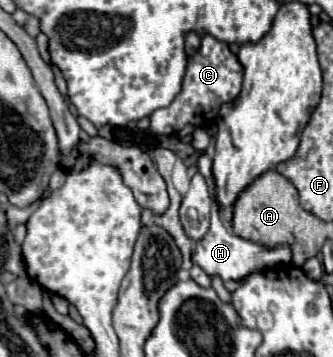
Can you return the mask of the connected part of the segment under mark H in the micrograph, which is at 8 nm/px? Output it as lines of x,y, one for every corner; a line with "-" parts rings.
207,153
199,159
197,169
207,181
207,187
209,187
209,193
211,193
211,199
213,199
213,207
211,207
211,227
209,227
207,235
197,243
197,249
193,253
193,263
199,265
201,269
205,269
207,275
219,275
223,281
229,281
229,279
239,281
247,273
291,263
291,247
289,245
277,245
277,247
269,249
269,247
263,247
259,243
253,243
253,241
247,241
247,239
241,239
241,237
233,235
231,229
225,227
225,223
221,219
221,213
219,213
221,207
215,201
215,181
213,181
213,173
211,173
211,157

